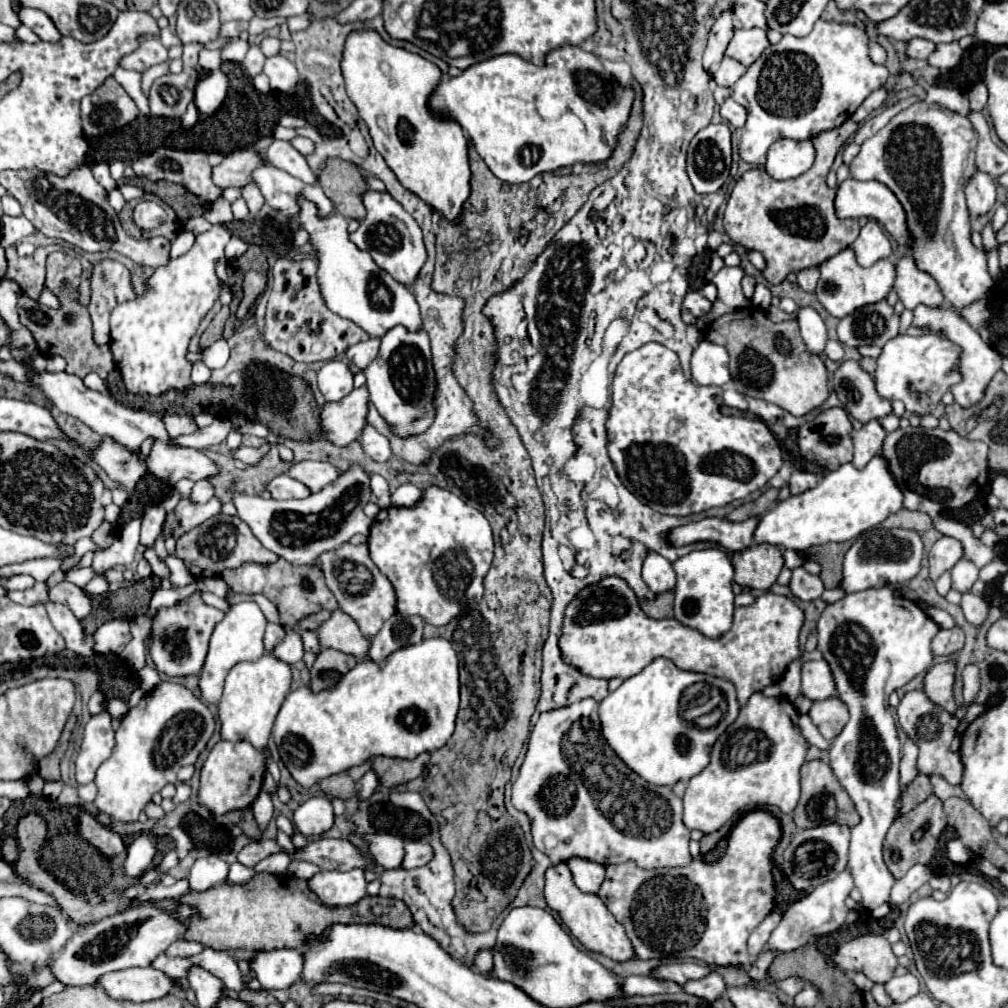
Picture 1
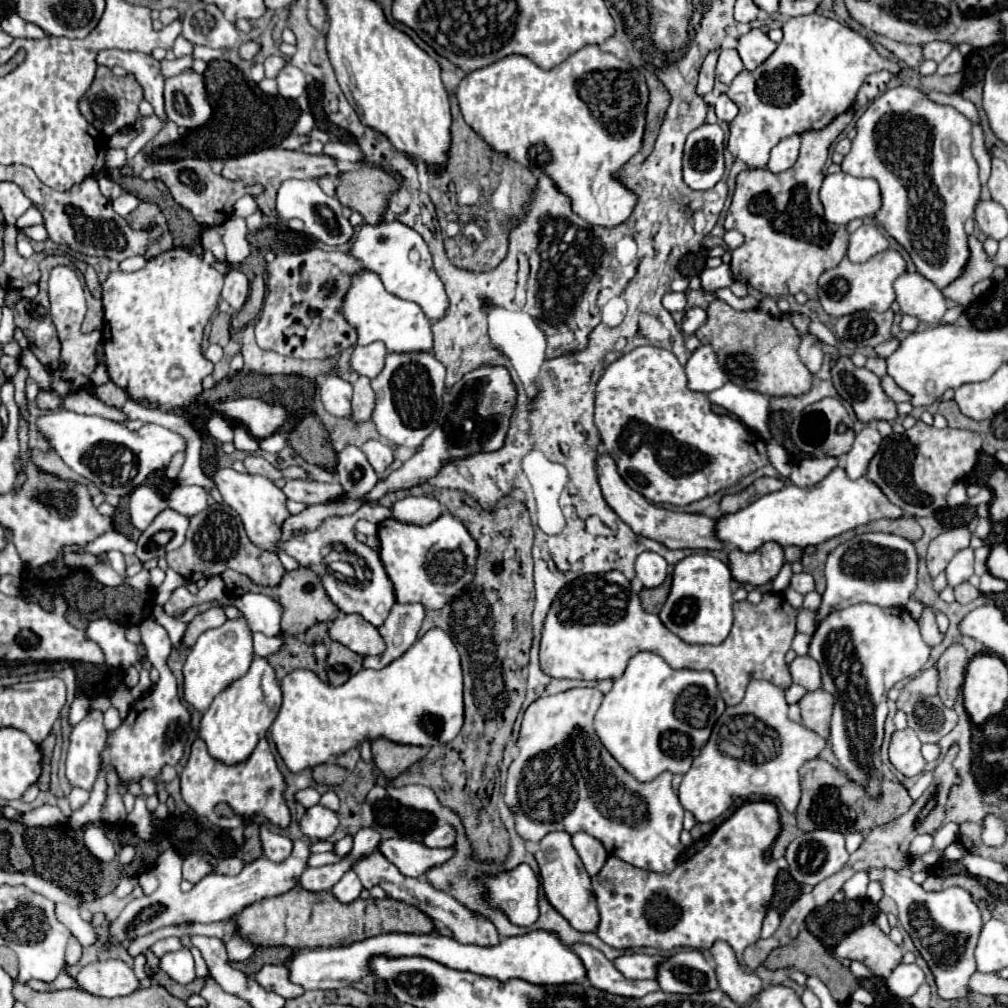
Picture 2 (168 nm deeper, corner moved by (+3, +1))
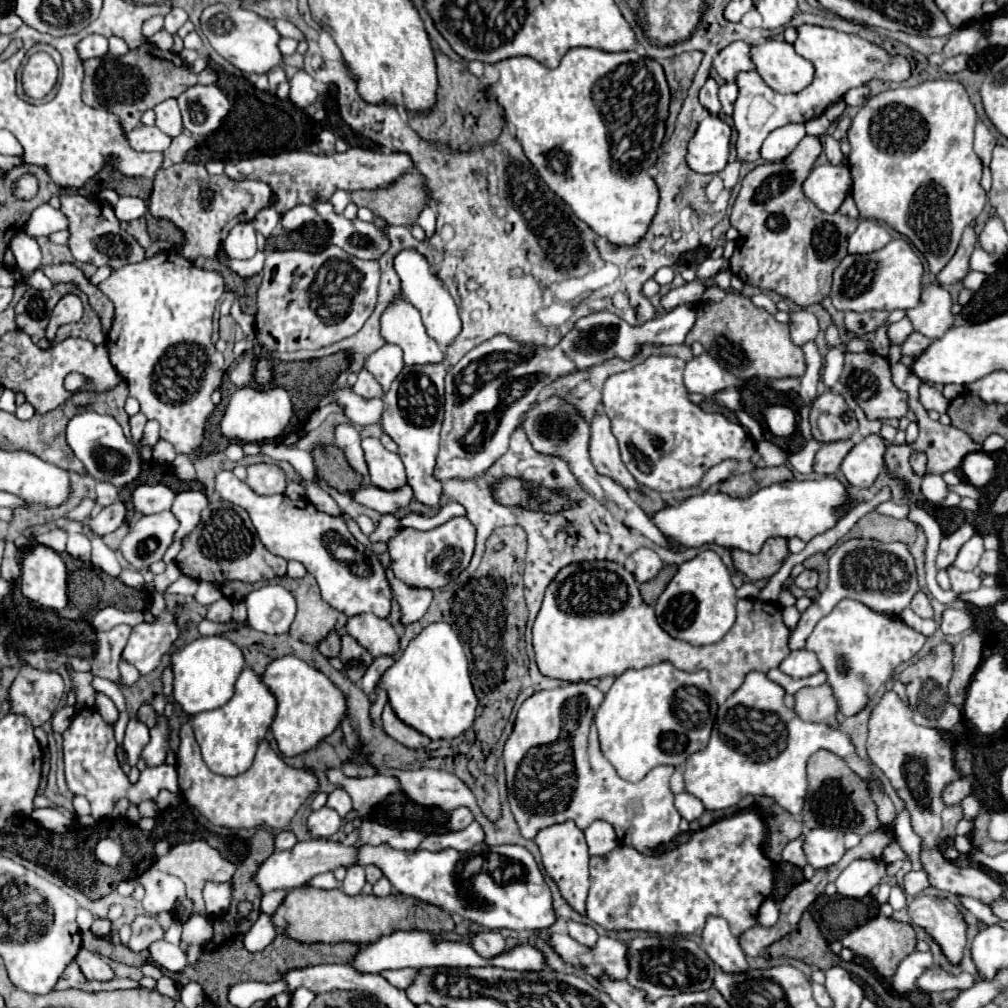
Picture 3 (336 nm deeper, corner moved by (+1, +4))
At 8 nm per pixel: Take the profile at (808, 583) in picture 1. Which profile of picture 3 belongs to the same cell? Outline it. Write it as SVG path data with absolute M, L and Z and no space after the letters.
M806 569L804 573L800 573L796 577L796 585L802 587L802 589L816 589L816 585L818 585L818 573Z

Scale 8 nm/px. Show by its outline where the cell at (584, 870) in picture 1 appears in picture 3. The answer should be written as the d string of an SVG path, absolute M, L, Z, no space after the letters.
M602 819L594 821L586 831L586 843L590 847L590 855L606 855L618 845L618 837L614 833L614 827Z

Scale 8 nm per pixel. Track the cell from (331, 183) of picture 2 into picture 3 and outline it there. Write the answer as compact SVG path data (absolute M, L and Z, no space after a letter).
M336 191L336 193L330 197L330 203L332 203L332 207L334 207L336 213L342 213L344 207L350 203L350 197L348 197L346 191Z

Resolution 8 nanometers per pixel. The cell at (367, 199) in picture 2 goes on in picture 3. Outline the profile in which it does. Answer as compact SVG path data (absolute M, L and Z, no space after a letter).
M406 173L392 187L376 191L350 193L358 207L368 207L388 225L412 227L426 207L426 177L422 173Z

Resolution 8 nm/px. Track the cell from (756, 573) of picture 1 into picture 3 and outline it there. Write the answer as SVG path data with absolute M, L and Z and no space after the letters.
M772 537L770 541L764 543L762 551L756 555L740 551L740 549L732 551L734 567L752 581L770 579L774 573L778 573L778 569L782 567L788 555L790 555L788 541L784 537Z

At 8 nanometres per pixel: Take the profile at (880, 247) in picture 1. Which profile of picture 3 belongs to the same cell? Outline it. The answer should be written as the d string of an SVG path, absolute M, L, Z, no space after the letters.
M860 219L856 231L848 237L847 252L852 255L866 255L882 249L890 239L890 233L878 221Z

